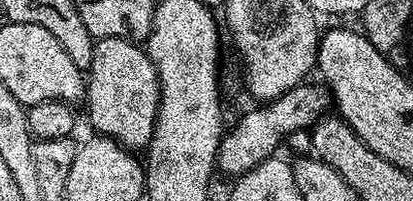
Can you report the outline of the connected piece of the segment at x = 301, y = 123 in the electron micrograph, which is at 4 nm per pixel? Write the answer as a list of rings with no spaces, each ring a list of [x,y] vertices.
[[[303,84],[292,88],[288,92],[284,92],[278,98],[273,98],[268,103],[255,105],[255,110],[250,110],[234,127],[227,129],[222,136],[222,143],[218,145],[217,169],[222,170],[226,174],[239,176],[248,173],[250,169],[256,168],[266,158],[271,157],[275,153],[274,150],[278,145],[282,146],[287,141],[290,133],[297,130],[310,130],[315,122],[318,122],[327,113],[326,109],[331,109],[332,95],[325,85],[310,86],[311,84]]]

